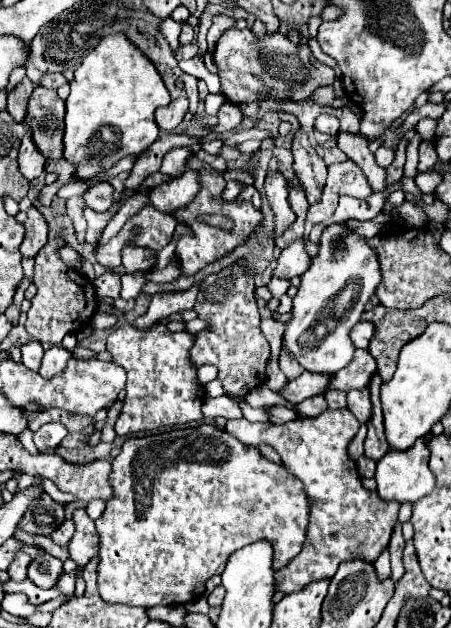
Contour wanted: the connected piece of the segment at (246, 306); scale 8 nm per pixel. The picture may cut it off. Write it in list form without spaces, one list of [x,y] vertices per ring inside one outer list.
[[[235,264],[221,270],[219,274],[207,276],[199,286],[199,296],[193,310],[211,326],[211,330],[195,334],[191,360],[195,362],[195,366],[217,366],[219,380],[229,398],[233,402],[239,402],[239,396],[245,396],[251,388],[265,382],[265,366],[269,360],[269,342],[259,328],[261,318],[255,302],[253,276],[245,274],[243,264]]]

